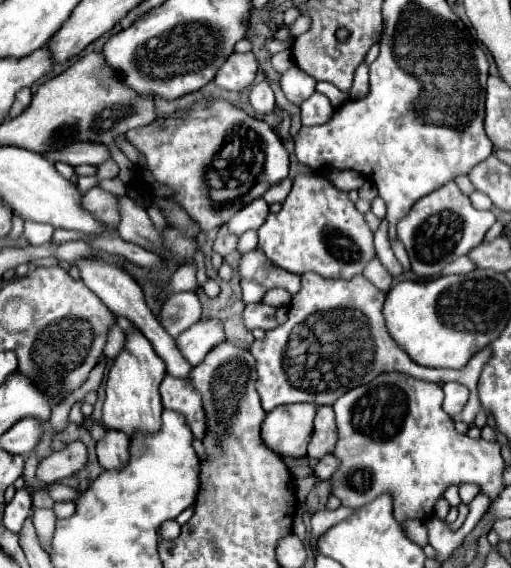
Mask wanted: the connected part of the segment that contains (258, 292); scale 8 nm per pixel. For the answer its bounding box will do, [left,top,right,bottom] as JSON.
[238,248,300,302]

